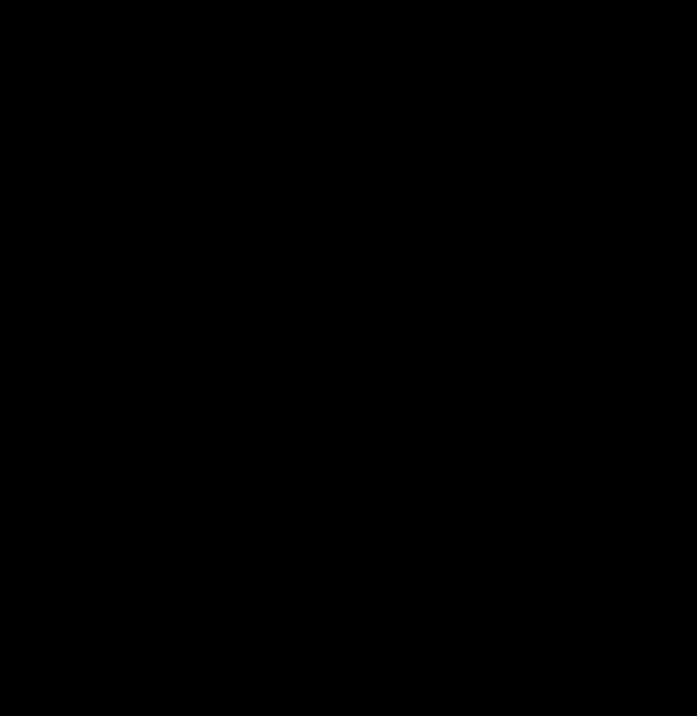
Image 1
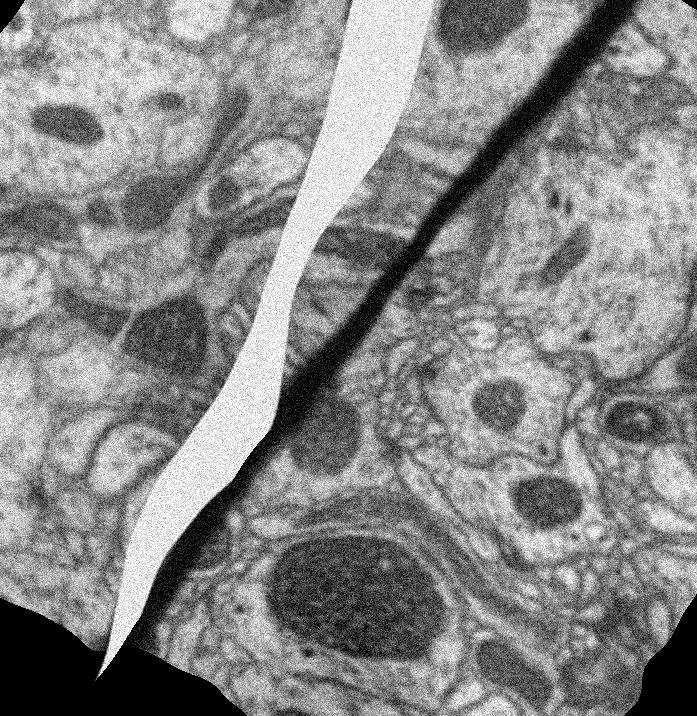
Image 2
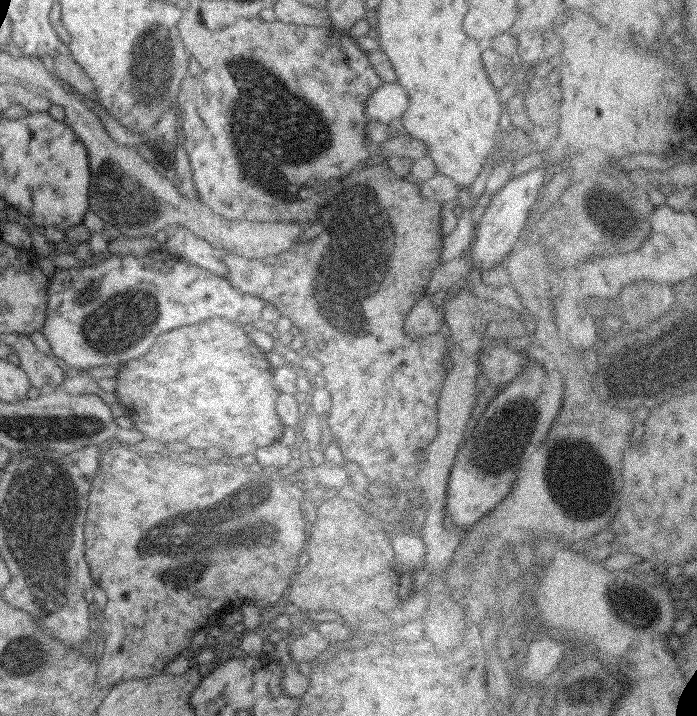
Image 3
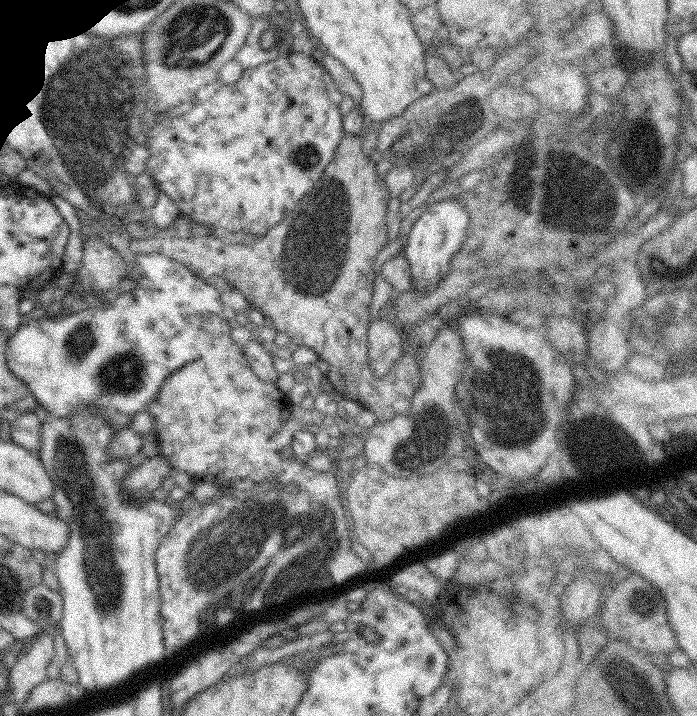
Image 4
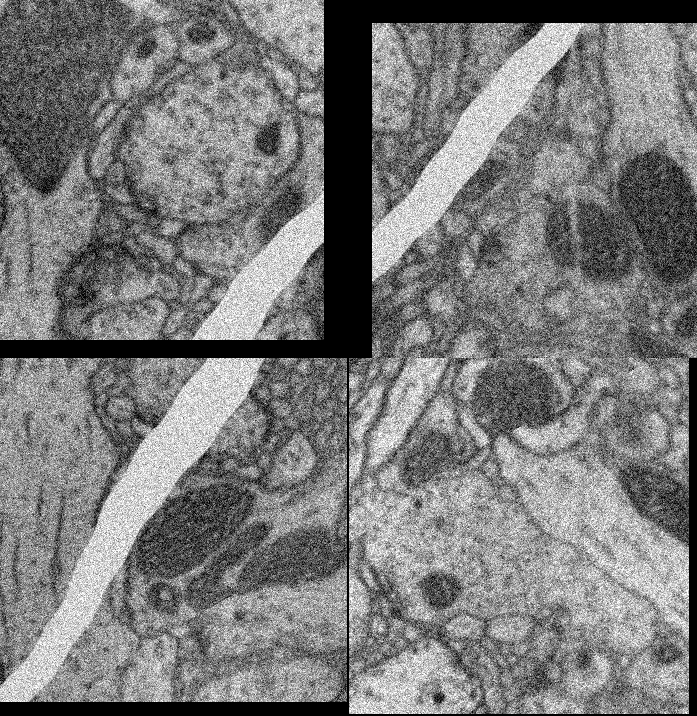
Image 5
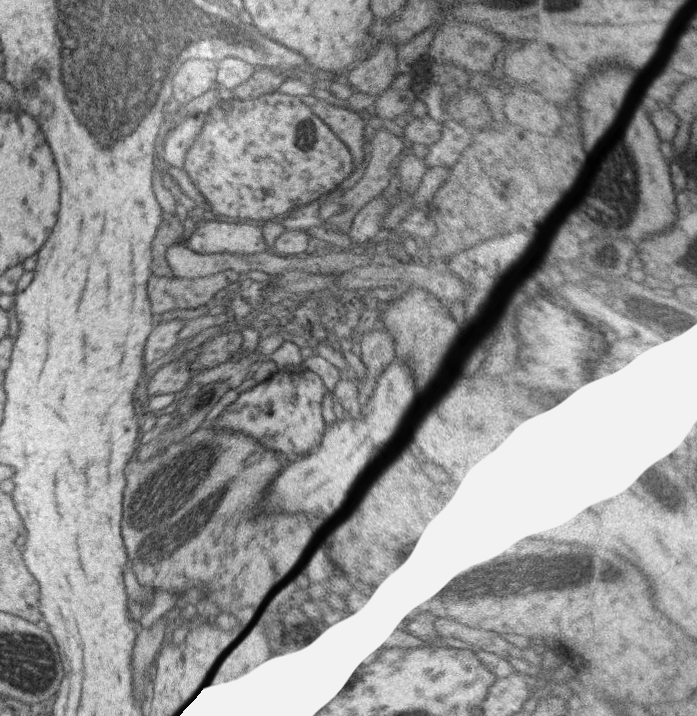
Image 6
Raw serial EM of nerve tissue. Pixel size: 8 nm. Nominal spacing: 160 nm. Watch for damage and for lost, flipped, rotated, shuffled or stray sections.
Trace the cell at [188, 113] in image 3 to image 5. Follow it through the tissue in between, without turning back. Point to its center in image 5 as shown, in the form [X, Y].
[210, 145]

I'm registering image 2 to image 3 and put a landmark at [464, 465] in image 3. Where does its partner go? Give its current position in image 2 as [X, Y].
[251, 199]

